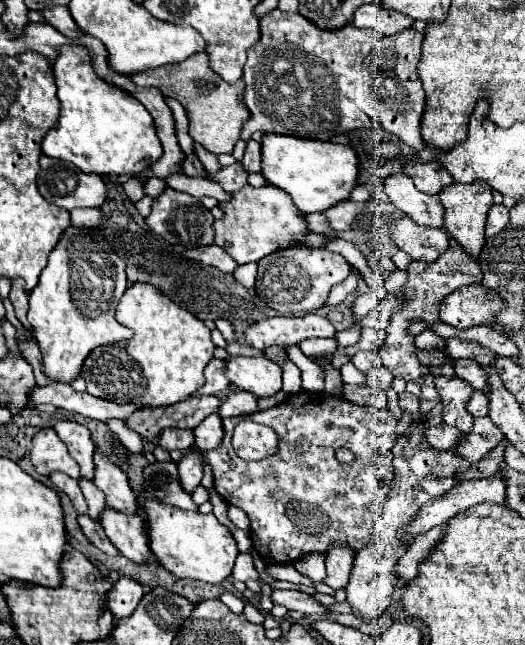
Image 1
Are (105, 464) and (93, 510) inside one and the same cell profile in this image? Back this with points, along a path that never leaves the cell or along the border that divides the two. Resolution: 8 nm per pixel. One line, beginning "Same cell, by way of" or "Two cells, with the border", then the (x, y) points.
Two cells, with the border (93, 479), (95, 485), (98, 486), (98, 488), (100, 488), (100, 490), (102, 490), (102, 492), (105, 494), (105, 501), (107, 505)

